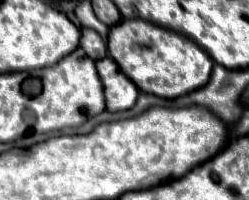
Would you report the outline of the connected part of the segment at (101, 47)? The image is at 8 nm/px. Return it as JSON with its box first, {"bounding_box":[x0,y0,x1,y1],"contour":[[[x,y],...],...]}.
{"bounding_box":[80,29,108,61],"contour":[[[82,29],[82,37],[80,37],[80,47],[84,49],[84,53],[98,61],[98,59],[104,59],[108,55],[108,47],[106,47],[106,41],[92,29]]]}

